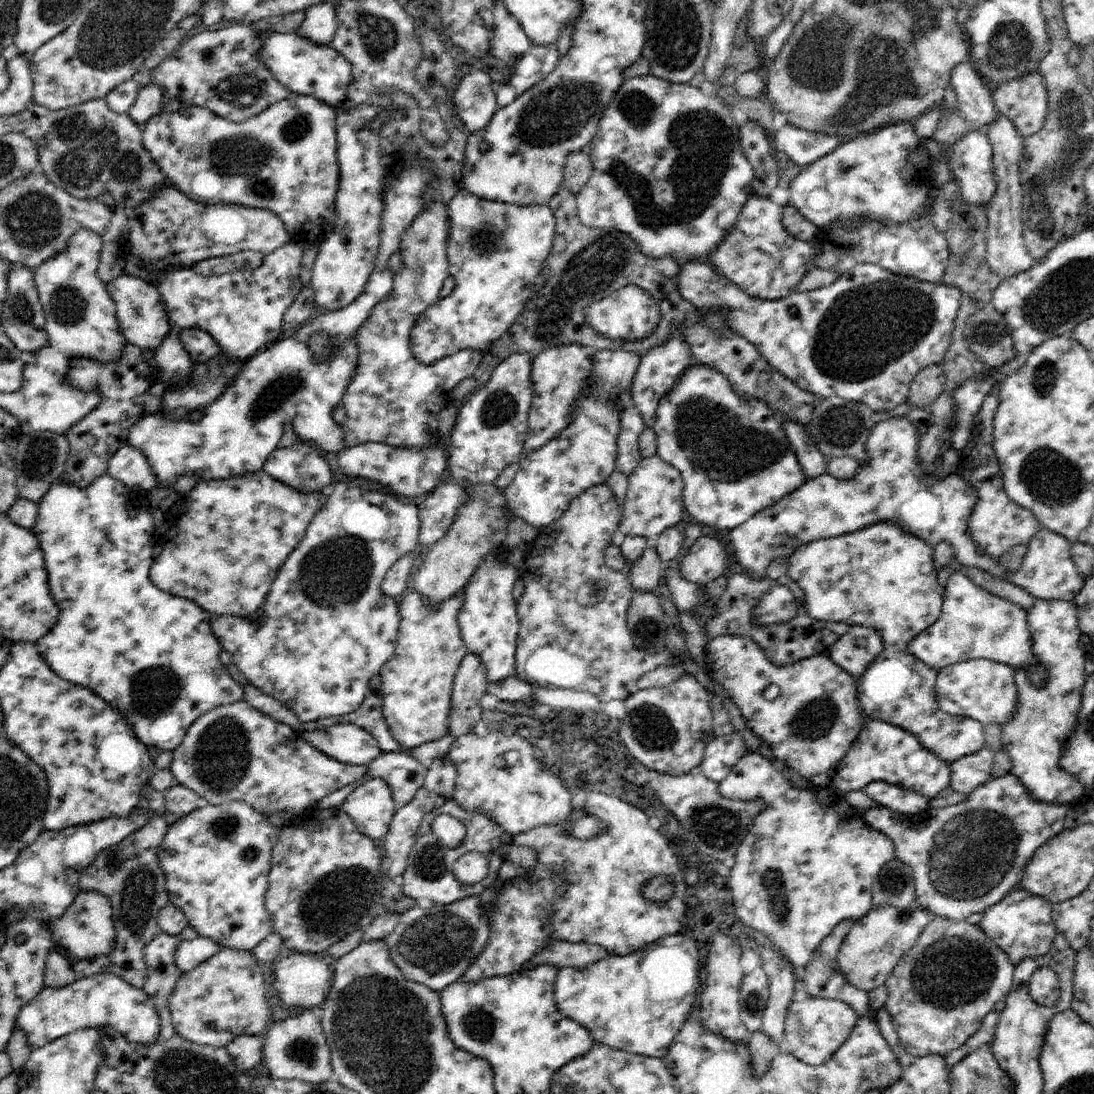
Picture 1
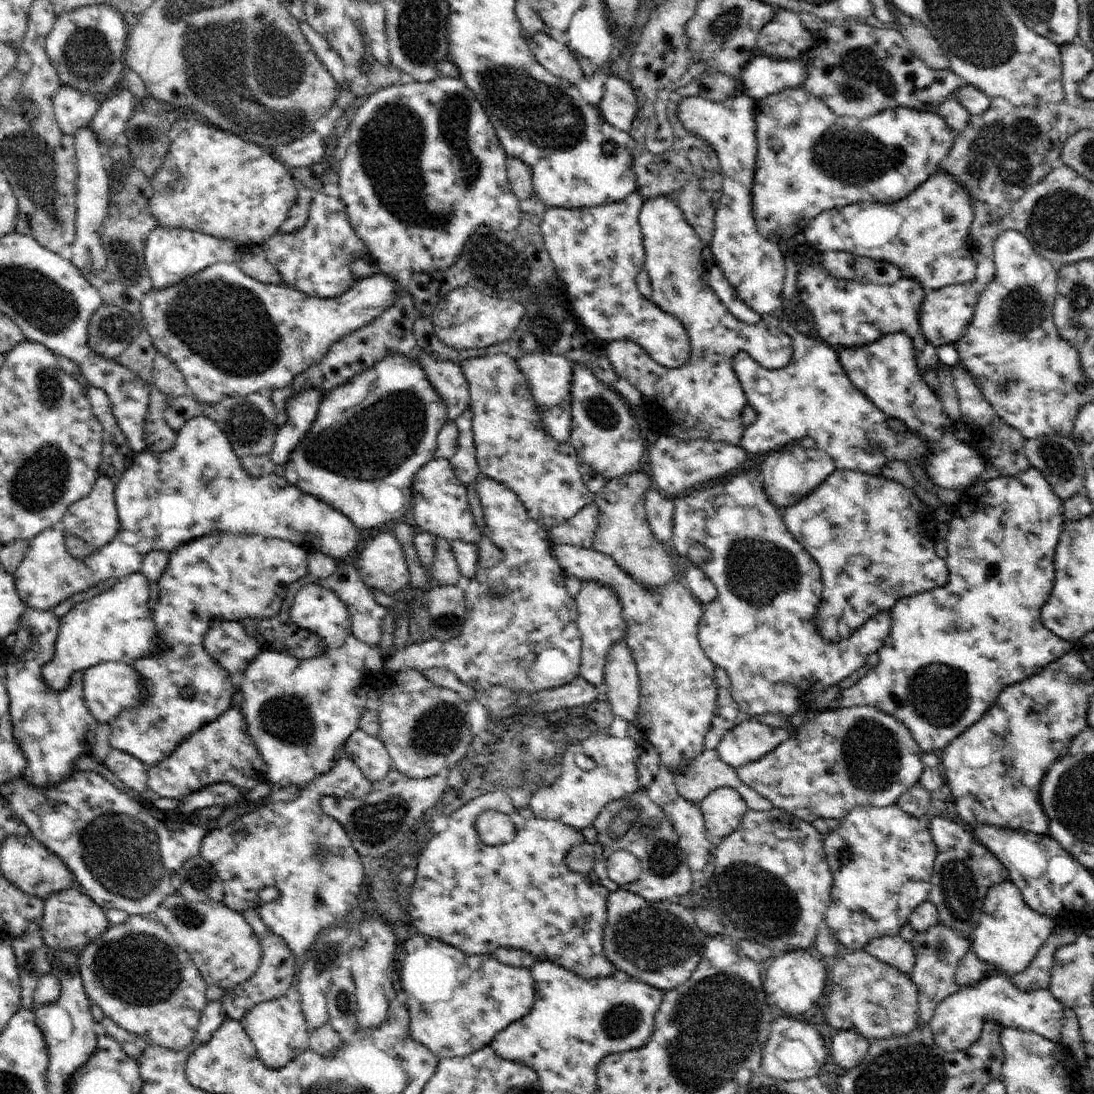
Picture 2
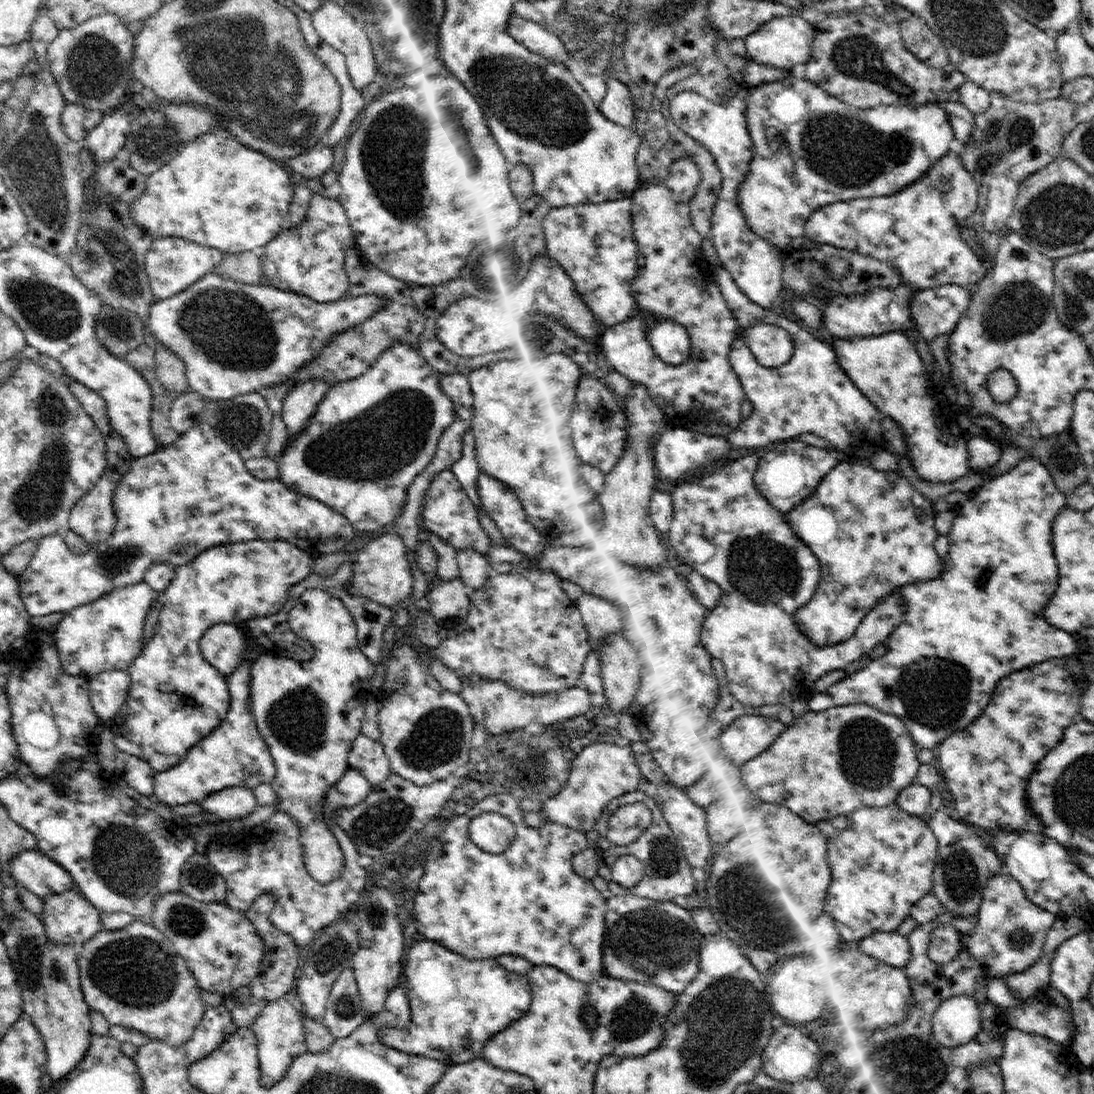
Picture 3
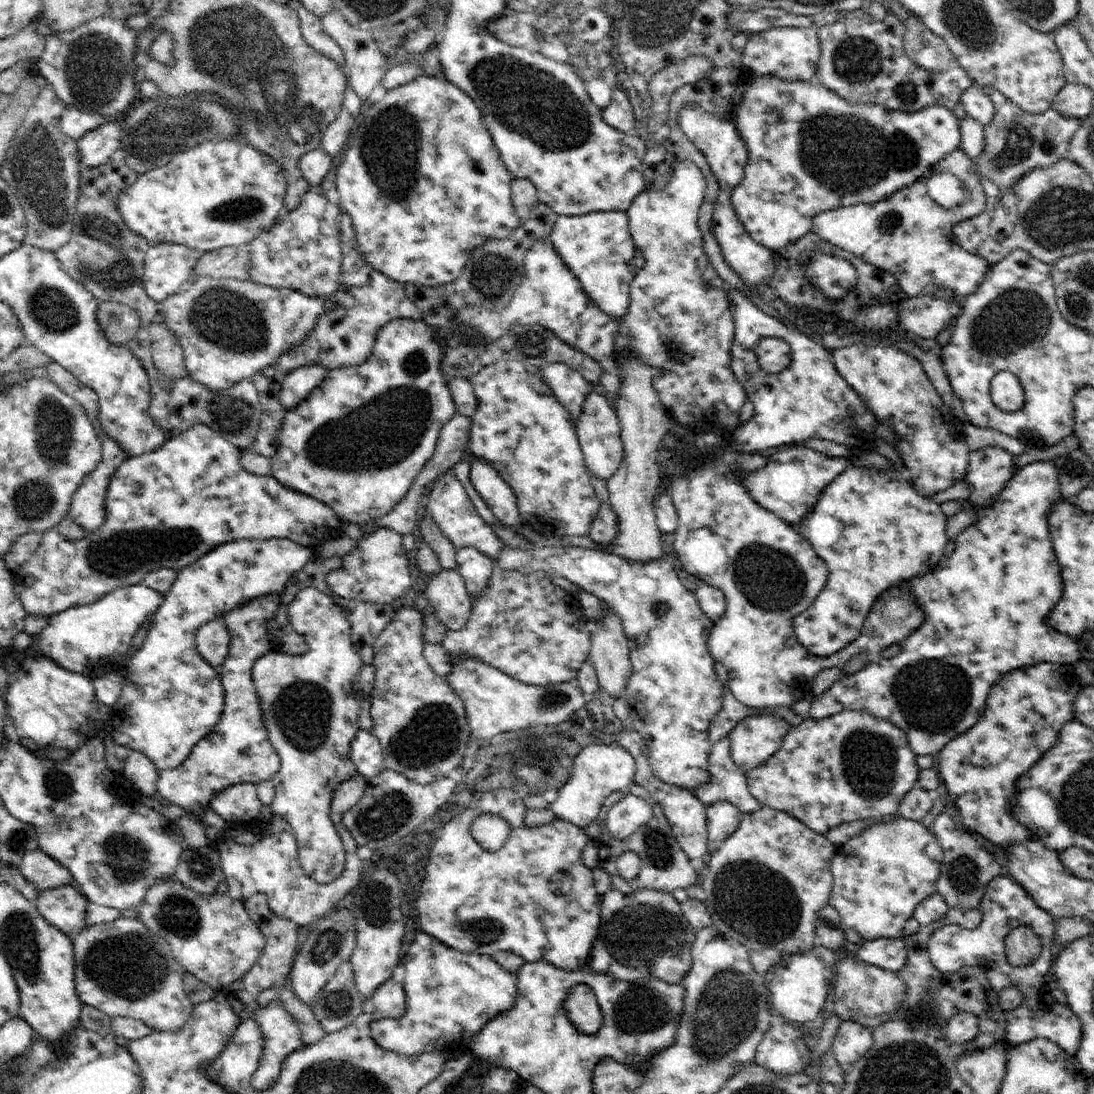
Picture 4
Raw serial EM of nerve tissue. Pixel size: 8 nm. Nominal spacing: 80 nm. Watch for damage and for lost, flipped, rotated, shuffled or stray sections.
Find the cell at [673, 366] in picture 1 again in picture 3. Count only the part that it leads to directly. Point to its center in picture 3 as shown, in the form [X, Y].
[457, 387]

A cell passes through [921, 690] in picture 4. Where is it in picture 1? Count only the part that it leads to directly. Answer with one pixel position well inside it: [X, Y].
[151, 656]

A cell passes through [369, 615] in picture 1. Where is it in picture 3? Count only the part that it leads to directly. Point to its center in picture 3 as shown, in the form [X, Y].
[722, 524]

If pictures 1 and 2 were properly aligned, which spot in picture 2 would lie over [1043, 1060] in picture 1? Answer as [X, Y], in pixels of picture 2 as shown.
[50, 1060]

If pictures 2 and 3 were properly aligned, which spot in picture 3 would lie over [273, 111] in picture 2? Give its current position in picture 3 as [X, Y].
[275, 116]

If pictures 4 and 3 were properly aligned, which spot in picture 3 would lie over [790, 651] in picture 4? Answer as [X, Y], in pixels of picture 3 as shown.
[788, 646]

